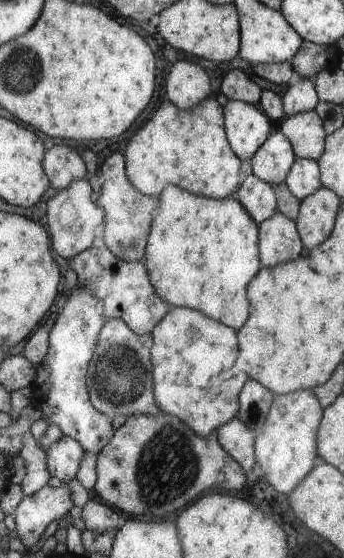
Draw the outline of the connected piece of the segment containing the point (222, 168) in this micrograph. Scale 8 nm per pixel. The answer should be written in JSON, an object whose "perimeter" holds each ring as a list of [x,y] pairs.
{"perimeter":[[[208,98],[207,100],[198,103],[198,105],[194,105],[194,107],[191,107],[190,109],[182,109],[177,105],[174,105],[171,101],[164,101],[164,103],[160,105],[160,109],[154,111],[154,115],[150,117],[150,121],[146,121],[136,133],[132,133],[127,139],[128,143],[126,143],[126,147],[124,147],[122,143],[120,145],[120,147],[124,149],[126,173],[128,173],[129,180],[133,182],[133,185],[138,185],[138,189],[142,189],[143,194],[160,195],[160,191],[162,191],[166,185],[182,185],[182,189],[190,189],[192,193],[202,193],[204,197],[230,197],[230,195],[240,187],[239,185],[244,178],[241,173],[243,161],[236,157],[230,144],[226,141],[226,133],[224,133],[224,113],[222,113],[222,107],[218,105],[216,99]]]}

